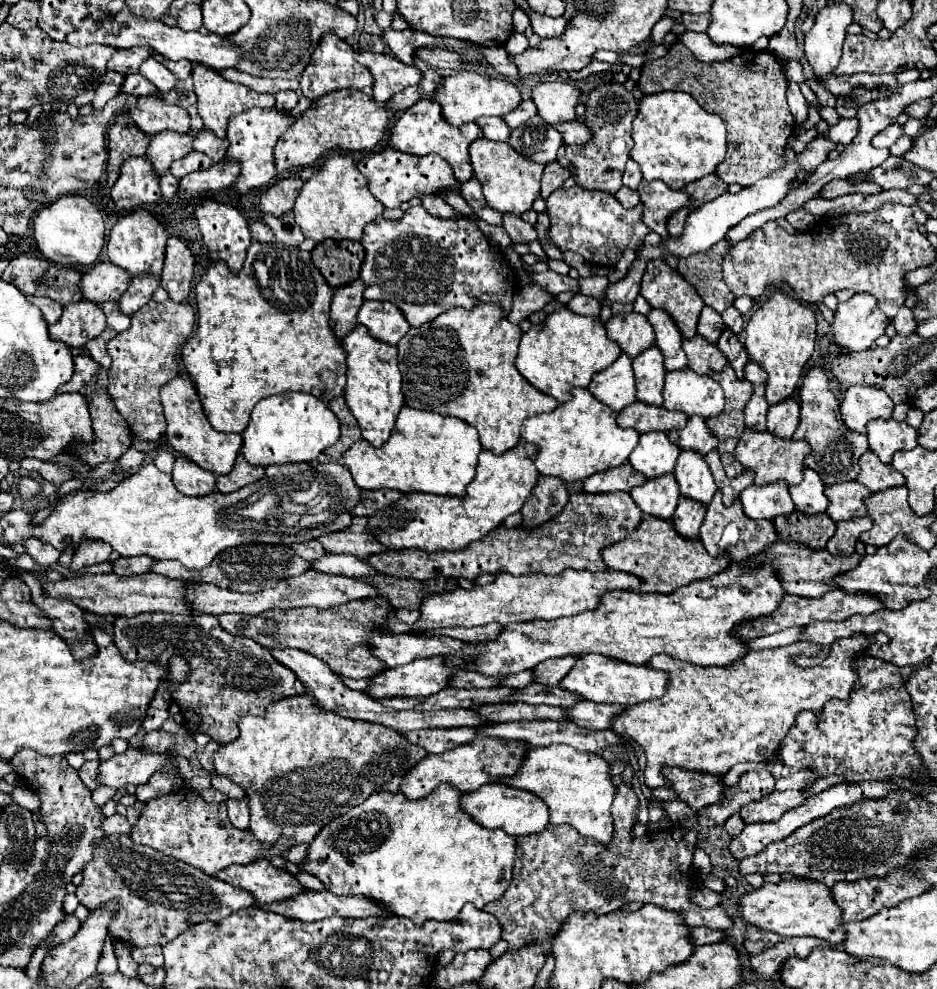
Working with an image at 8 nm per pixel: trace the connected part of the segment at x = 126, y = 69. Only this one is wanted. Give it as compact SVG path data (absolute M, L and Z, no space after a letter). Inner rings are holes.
M134 47L132 51L116 51L112 55L112 59L108 61L106 69L108 71L118 71L118 73L138 73L140 63L152 55L152 51L148 51L148 47Z

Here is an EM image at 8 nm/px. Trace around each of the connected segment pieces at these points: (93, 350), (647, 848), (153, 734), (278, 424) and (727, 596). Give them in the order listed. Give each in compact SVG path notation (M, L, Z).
M104 329L102 335L98 335L96 339L90 339L90 341L86 343L86 349L88 349L90 357L92 357L96 363L100 363L100 367L106 367L106 369L110 367L110 355L108 355L108 351L106 351L106 343L108 343L114 335L116 335L116 331Z
M766 767L748 771L740 781L724 793L724 803L698 811L698 823L692 831L684 827L670 827L666 831L656 831L632 841L630 830L636 819L635 807L639 798L632 786L620 783L618 793L612 803L614 817L614 837L608 845L600 845L590 837L580 835L574 827L548 825L542 833L532 833L516 837L516 861L512 869L512 881L498 901L484 905L484 911L494 915L502 927L502 939L512 947L524 947L532 939L550 939L570 913L594 911L596 915L606 915L622 909L632 901L656 903L668 911L682 915L684 925L708 927L726 931L732 927L732 919L722 907L702 909L688 899L692 871L692 853L696 849L696 831L702 825L724 825L726 819L740 811L746 803L762 799L774 791L772 773Z
M150 731L144 735L142 747L146 753L166 753L172 747L172 735L166 731Z
M280 393L262 399L242 433L242 455L252 465L282 465L316 459L340 437L340 423L326 403L308 393Z
M730 563L726 571L716 575L712 581L704 583L692 583L688 587L680 587L672 595L664 593L632 593L632 591L610 591L600 597L600 603L594 611L584 611L580 615L562 617L556 621L544 621L534 619L528 623L516 623L502 629L502 633L486 643L468 643L462 651L450 653L444 657L444 663L448 667L458 667L466 671L478 671L482 675L508 675L508 673L520 673L524 669L532 669L538 663L554 657L566 657L566 655L586 655L596 653L610 659L626 661L630 665L644 665L652 655L666 653L672 659L680 659L692 665L712 667L712 665L728 665L748 653L746 645L730 635L732 627L738 627L744 619L756 619L770 615L784 597L784 589L780 587L780 581L774 577L774 571L770 567L756 567L748 569L738 563Z

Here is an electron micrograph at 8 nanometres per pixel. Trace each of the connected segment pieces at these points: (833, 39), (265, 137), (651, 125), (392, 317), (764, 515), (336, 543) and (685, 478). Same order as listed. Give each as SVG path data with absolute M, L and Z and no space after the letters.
M844 5L824 7L816 15L814 27L804 35L804 53L816 77L834 73L840 55L846 27L852 23L852 11Z
M276 107L272 111L268 109L252 109L244 115L238 115L236 119L230 119L228 135L230 147L226 151L226 159L234 159L240 163L240 175L234 183L234 189L238 193L248 193L250 189L264 187L270 181L276 179L276 167L272 163L272 151L278 141L278 137L292 125L292 117L288 117L284 111L278 111Z
M662 91L642 97L632 139L634 147L630 157L640 165L644 179L660 179L672 191L682 191L688 183L714 173L726 153L724 123L716 115L706 113L690 95L678 91Z
M364 301L360 311L358 311L358 323L364 325L368 329L368 333L388 345L398 345L398 341L408 333L408 323L404 323L404 315L400 315L400 311L396 311L396 307L392 307L392 303L376 303L376 301Z
M770 483L768 487L750 485L740 493L740 503L744 515L750 519L772 521L778 515L790 515L794 511L794 503L784 483Z
M354 517L350 527L342 531L334 531L328 535L320 535L318 541L324 545L328 553L348 553L358 559L366 559L378 551L384 551L376 539L368 539L368 531L364 531L364 519Z
M682 451L674 469L674 477L680 487L680 495L708 505L716 493L716 483L702 455L692 455L692 451Z

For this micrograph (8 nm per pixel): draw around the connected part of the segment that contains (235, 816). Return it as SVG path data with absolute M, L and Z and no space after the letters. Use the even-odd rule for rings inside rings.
M228 799L228 819L236 829L248 829L250 821L250 811L248 811L248 799Z

